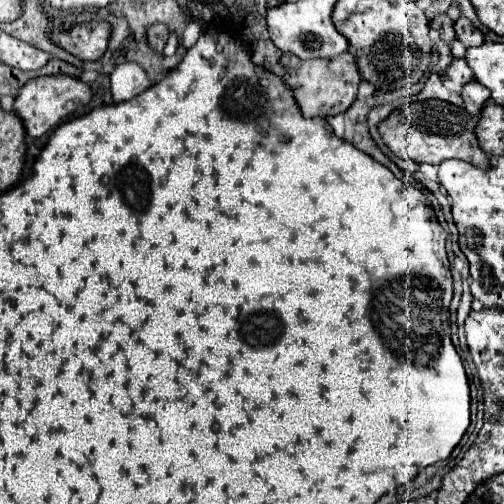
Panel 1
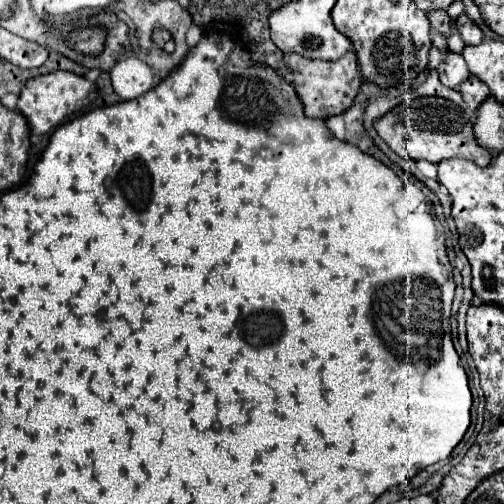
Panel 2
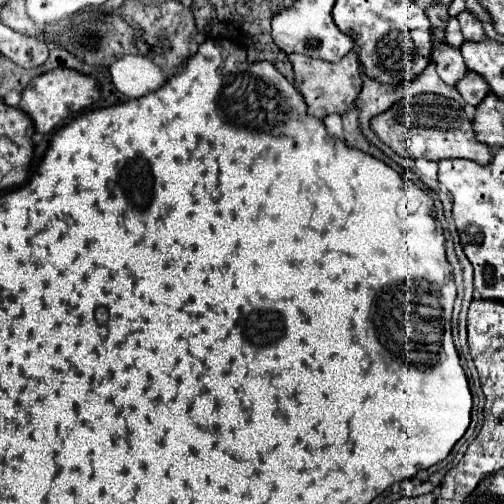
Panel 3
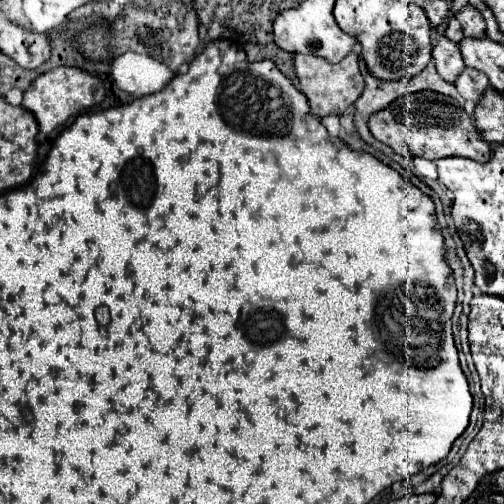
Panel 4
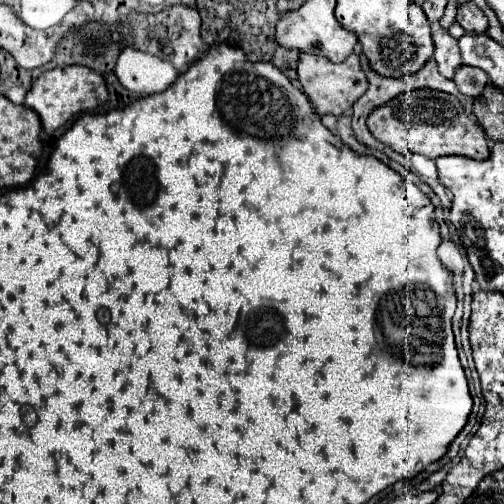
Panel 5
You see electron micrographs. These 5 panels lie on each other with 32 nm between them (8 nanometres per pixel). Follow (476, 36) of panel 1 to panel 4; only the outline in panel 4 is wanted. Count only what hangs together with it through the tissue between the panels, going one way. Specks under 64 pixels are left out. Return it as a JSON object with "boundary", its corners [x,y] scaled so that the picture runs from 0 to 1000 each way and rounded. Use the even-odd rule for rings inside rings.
{"boundary":[[[937,12],[917,16],[917,20],[905,28],[905,36],[909,36],[909,44],[917,48],[917,63],[921,63],[921,71],[960,75],[964,48],[960,48],[952,24],[944,24],[944,16],[937,16]]]}

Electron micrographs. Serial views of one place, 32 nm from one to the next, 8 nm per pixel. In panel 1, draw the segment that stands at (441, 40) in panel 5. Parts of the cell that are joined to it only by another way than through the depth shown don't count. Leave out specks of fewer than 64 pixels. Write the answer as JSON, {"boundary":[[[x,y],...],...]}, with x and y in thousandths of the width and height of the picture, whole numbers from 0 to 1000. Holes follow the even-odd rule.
{"boundary":[[[909,115],[897,119],[897,127],[889,131],[885,147],[877,151],[877,167],[881,167],[889,179],[905,183],[905,187],[913,187],[917,175],[921,175],[921,167],[929,167],[929,163],[937,163],[937,159],[940,159],[940,151],[937,151],[937,139],[929,135],[925,119],[909,119]]]}

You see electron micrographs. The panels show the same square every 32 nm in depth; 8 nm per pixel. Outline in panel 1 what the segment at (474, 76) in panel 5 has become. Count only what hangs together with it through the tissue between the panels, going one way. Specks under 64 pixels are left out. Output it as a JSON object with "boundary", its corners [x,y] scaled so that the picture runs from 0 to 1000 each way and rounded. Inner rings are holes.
{"boundary":[[[933,163],[933,167],[925,167],[921,179],[917,179],[917,198],[921,198],[925,218],[929,218],[937,230],[952,230],[960,206],[972,198],[968,175],[960,175],[952,163]]]}

